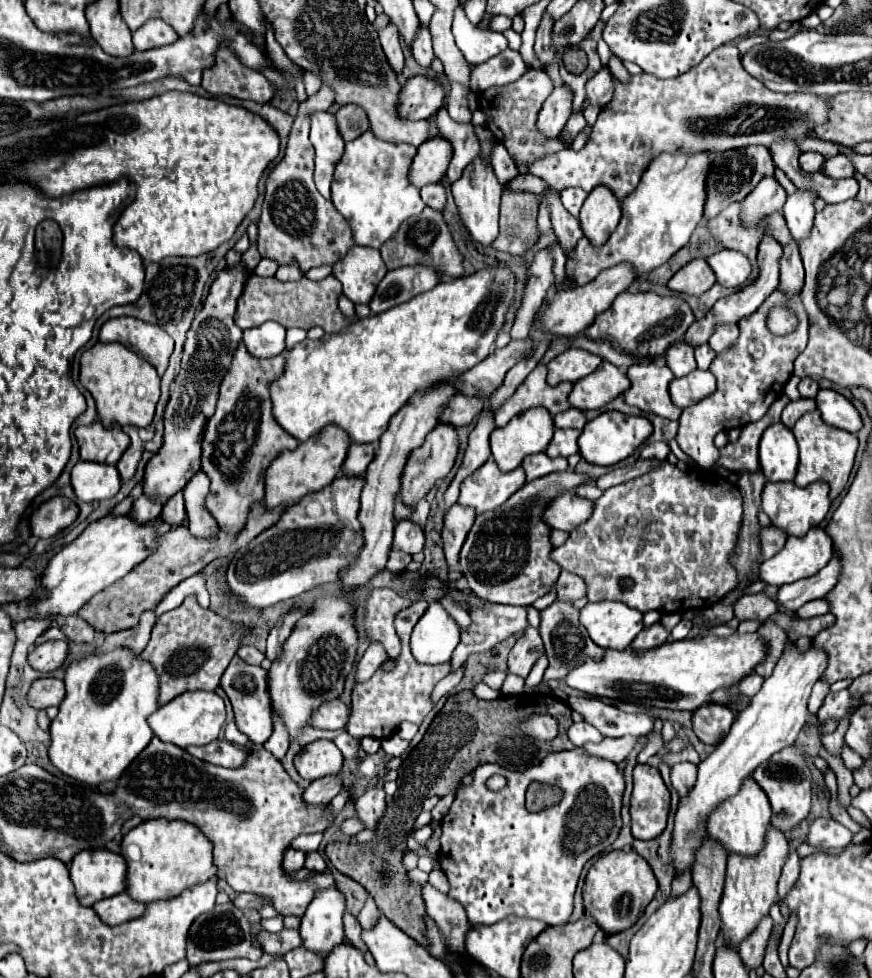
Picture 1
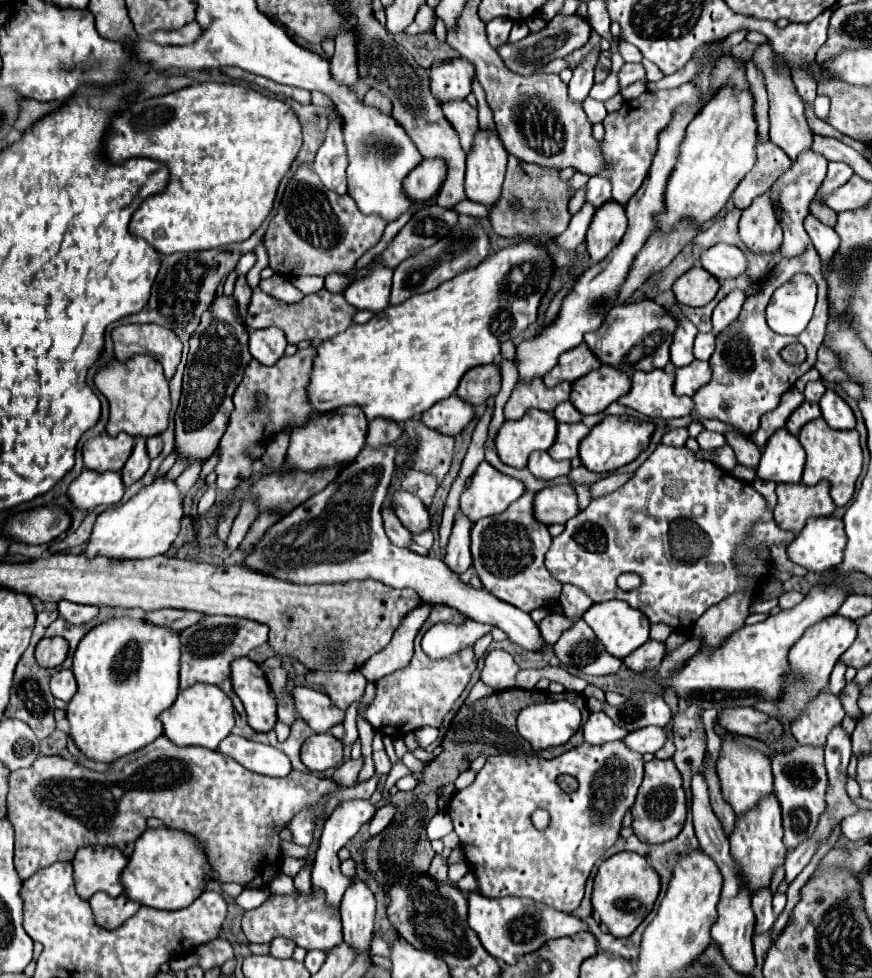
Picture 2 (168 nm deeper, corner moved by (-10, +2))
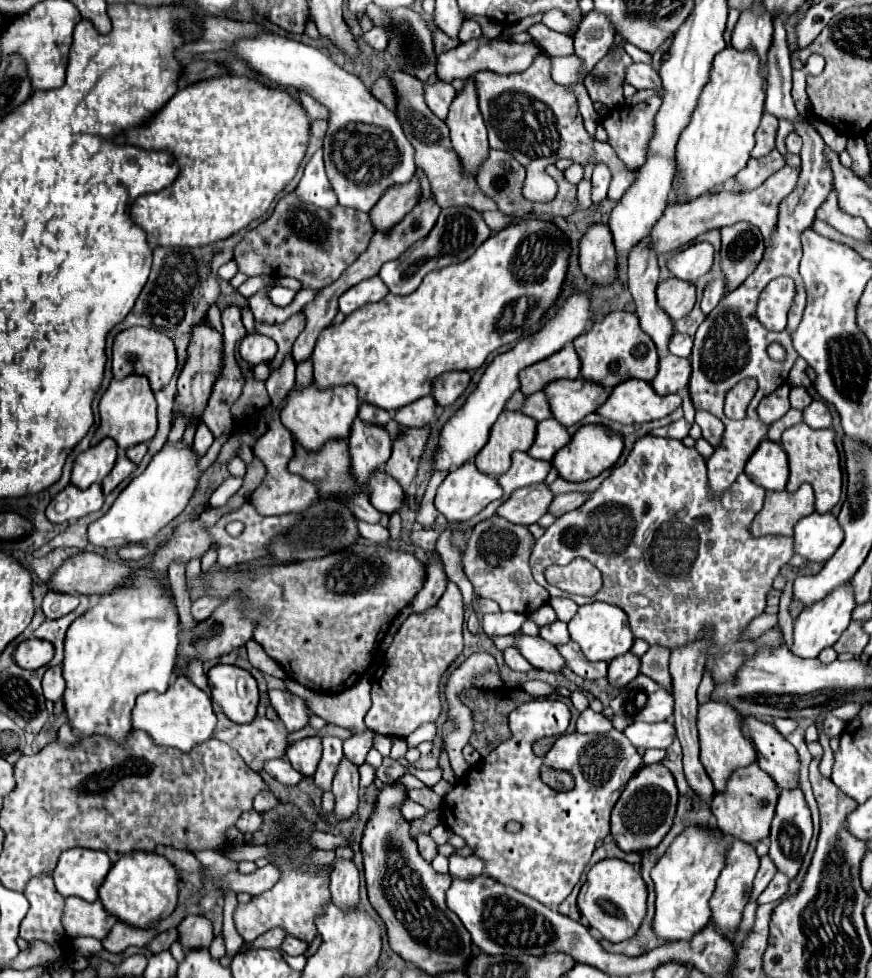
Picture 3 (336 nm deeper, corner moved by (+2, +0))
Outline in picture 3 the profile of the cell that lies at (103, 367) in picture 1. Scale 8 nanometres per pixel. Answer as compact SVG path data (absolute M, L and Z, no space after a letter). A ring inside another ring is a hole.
M128 376L126 380L112 380L100 398L100 426L92 438L98 444L102 438L112 438L120 448L130 448L148 442L156 434L156 400L144 376Z

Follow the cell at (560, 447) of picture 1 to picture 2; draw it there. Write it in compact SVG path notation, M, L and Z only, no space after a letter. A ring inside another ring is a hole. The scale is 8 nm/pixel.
M560 424L558 426L558 436L548 454L554 460L572 460L578 456L578 446L580 442L588 436L590 428L586 424Z

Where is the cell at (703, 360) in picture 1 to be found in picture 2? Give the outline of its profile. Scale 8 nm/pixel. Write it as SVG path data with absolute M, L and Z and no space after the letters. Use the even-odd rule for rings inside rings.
M710 332L698 334L696 344L694 344L694 358L696 360L710 360L710 356L714 354L714 348L716 348L716 338Z

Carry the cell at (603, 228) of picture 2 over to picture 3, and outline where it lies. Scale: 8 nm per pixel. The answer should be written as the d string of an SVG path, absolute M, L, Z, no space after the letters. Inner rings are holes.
M606 224L588 228L580 242L580 270L596 286L608 286L616 280L616 250Z

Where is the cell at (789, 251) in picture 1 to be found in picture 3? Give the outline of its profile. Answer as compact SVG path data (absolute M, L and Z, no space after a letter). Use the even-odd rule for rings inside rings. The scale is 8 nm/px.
M784 166L776 174L772 174L762 186L748 190L748 192L716 192L716 194L702 194L700 198L684 204L668 204L662 218L654 224L650 238L652 238L652 248L656 254L676 250L682 244L692 242L696 236L712 230L712 228L724 228L736 222L748 222L752 226L758 226L762 236L768 240L768 234L776 228L776 218L778 218L778 204L780 198L784 198L788 192L798 182L800 168L790 168Z

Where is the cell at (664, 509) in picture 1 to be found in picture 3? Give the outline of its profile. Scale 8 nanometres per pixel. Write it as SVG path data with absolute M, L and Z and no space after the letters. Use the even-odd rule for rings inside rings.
M646 434L634 442L626 462L616 466L580 508L560 516L550 528L546 528L534 546L530 568L534 580L544 586L552 598L564 596L562 590L556 590L546 582L544 570L552 565L565 566L572 559L584 556L602 572L604 588L592 598L568 596L580 606L602 600L622 608L630 620L634 638L642 638L650 646L676 650L694 642L702 630L712 628L714 636L704 668L710 672L714 682L732 682L740 666L748 662L758 648L776 648L782 642L780 626L766 630L756 640L740 640L754 616L764 612L766 596L773 589L774 578L794 554L794 540L788 536L750 536L748 526L760 512L762 502L764 490L754 486L744 472L724 496L712 498L706 478L706 462L694 446L688 448L682 440Z

